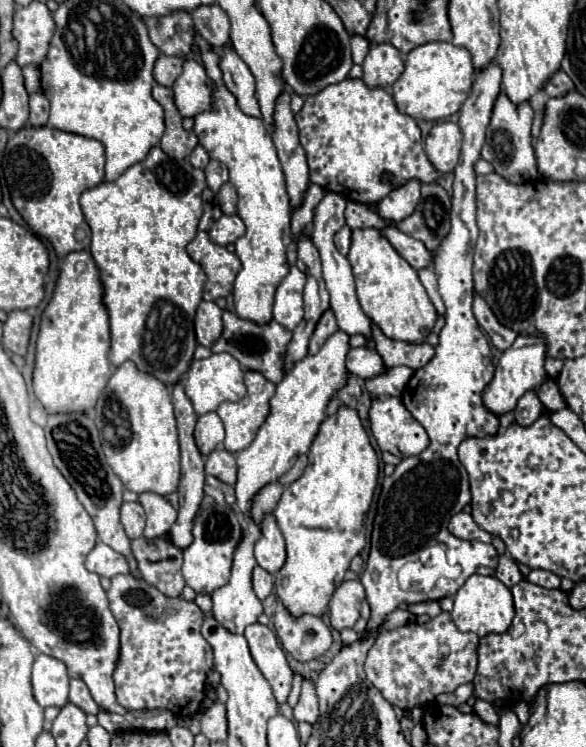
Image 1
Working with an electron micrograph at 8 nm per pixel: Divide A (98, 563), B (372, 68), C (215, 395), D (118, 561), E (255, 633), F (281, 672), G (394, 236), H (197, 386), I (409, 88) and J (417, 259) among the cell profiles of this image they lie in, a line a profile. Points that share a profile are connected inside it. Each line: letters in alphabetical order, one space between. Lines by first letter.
A D
B
C H
E F
G J
I

